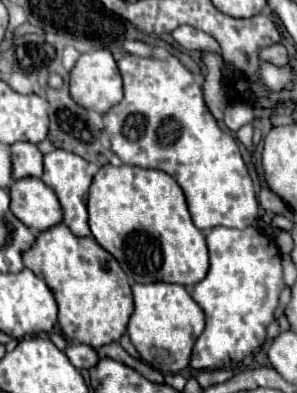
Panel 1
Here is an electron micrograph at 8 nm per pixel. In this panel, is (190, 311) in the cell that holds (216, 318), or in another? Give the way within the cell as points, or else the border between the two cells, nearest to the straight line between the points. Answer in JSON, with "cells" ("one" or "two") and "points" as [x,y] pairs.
{"cells":"two","points":[[189,289],[193,301],[201,307],[206,319],[204,330],[196,335],[189,366]]}

